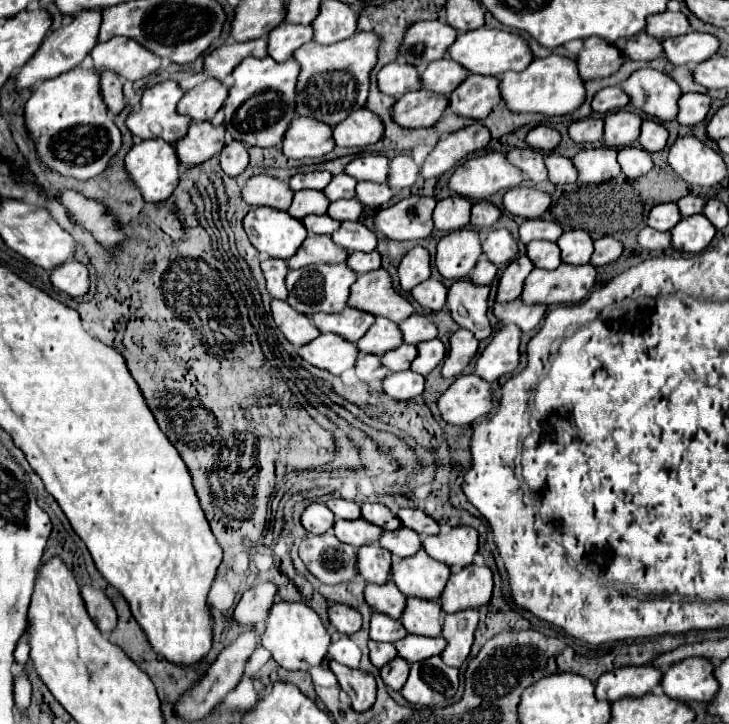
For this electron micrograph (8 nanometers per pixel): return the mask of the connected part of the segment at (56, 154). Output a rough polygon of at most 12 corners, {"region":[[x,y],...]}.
{"region":[[80,67],[40,83],[24,107],[38,159],[88,181],[122,145]]}

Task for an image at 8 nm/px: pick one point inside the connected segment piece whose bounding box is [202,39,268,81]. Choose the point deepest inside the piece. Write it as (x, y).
(219, 64)

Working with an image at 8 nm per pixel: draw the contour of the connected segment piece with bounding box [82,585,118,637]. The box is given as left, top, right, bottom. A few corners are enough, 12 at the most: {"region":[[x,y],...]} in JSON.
{"region":[[82,587],[88,615],[108,637],[118,621],[100,589]]}

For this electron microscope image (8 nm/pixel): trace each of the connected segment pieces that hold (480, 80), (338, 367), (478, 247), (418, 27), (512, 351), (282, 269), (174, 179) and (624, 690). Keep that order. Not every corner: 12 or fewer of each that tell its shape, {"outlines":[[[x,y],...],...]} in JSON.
{"outlines":[[[468,75],[448,109],[484,119],[500,101],[496,77]],[[324,333],[298,355],[338,377],[354,367],[358,349],[340,335]],[[476,231],[444,235],[436,269],[444,279],[468,277],[482,255]],[[416,21],[404,33],[398,61],[422,73],[446,57],[456,29]],[[504,325],[480,353],[474,373],[496,381],[520,361],[520,335]],[[262,257],[262,271],[268,293],[286,299],[284,277],[288,263],[284,259]],[[164,139],[132,145],[128,179],[146,203],[178,185],[176,151]],[[652,665],[622,667],[604,673],[596,699],[614,703],[642,697],[660,685]]]}

